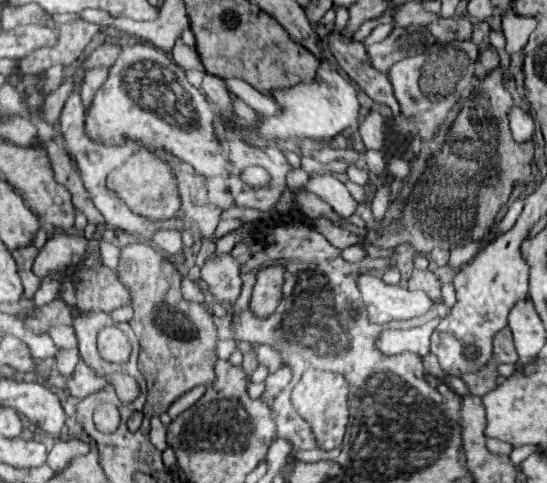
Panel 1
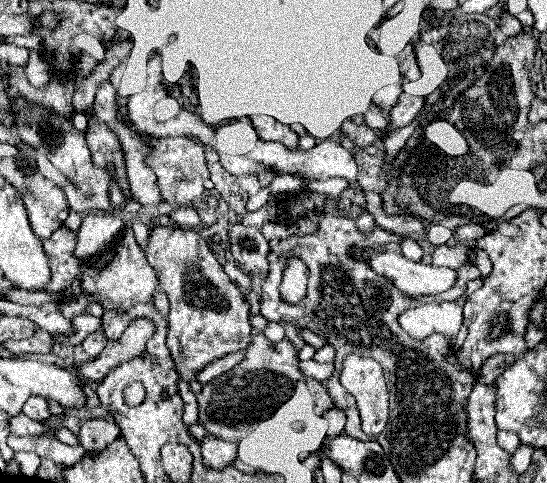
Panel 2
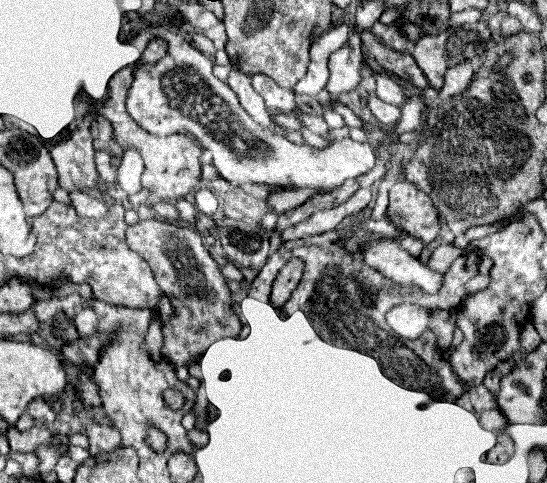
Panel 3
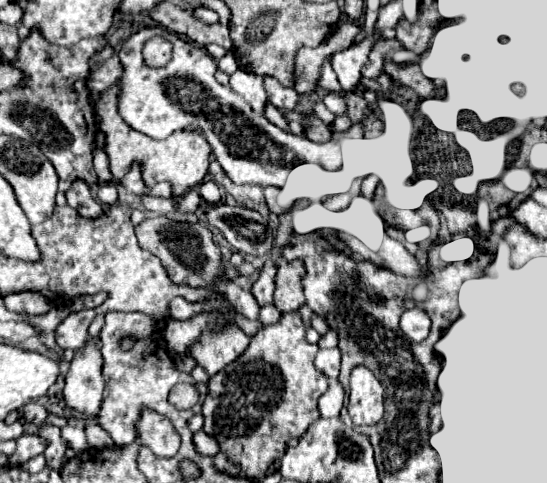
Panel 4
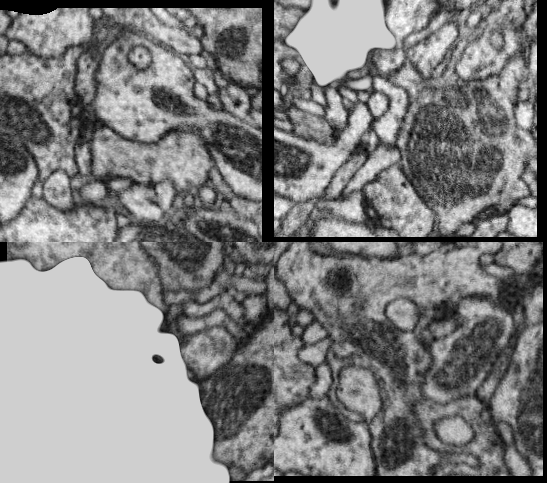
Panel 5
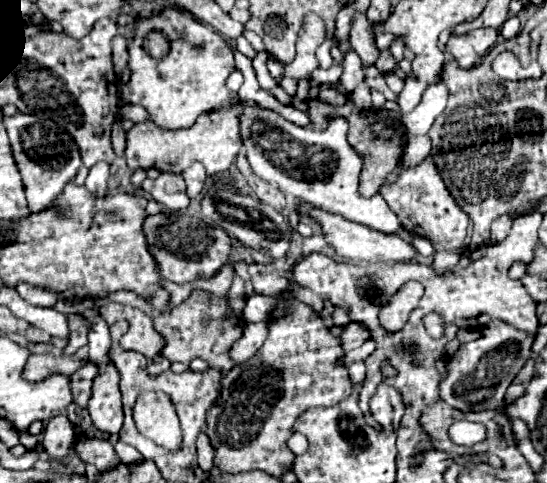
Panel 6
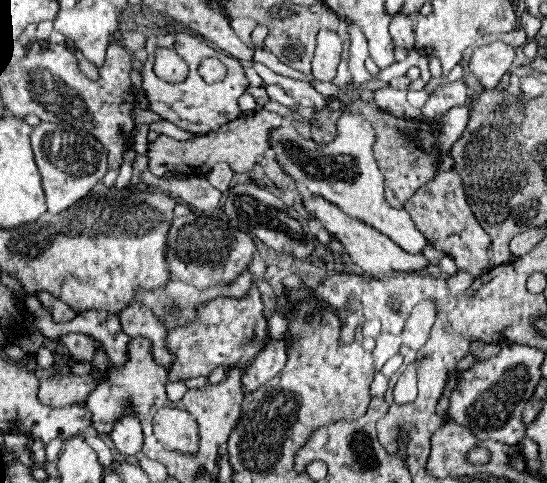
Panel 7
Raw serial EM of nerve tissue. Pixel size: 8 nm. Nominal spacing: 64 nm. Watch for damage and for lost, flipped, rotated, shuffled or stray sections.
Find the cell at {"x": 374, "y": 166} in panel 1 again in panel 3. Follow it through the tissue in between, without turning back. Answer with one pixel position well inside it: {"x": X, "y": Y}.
{"x": 385, "y": 114}

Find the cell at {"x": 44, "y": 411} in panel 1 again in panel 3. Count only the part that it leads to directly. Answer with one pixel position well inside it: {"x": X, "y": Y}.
{"x": 3, "y": 376}

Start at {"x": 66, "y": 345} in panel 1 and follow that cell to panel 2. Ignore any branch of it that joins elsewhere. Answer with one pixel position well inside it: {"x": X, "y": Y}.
{"x": 85, "y": 324}

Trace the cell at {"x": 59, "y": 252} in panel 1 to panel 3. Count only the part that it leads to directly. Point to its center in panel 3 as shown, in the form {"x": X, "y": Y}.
{"x": 86, "y": 207}

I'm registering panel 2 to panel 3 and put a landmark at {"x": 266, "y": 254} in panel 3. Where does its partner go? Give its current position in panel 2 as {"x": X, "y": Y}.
{"x": 267, "y": 256}

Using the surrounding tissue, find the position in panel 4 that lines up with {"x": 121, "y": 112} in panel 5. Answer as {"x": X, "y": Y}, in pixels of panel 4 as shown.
{"x": 134, "y": 108}

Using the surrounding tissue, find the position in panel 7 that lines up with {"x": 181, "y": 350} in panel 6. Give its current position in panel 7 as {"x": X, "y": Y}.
{"x": 206, "y": 365}

